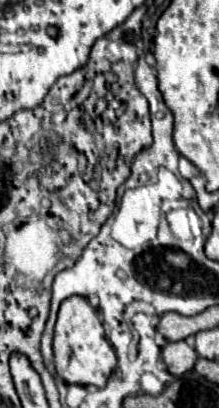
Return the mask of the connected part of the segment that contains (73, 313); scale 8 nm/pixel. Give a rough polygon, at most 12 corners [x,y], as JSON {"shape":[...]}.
{"shape":[[80,295],[60,305],[54,364],[62,381],[104,387],[116,353]]}

